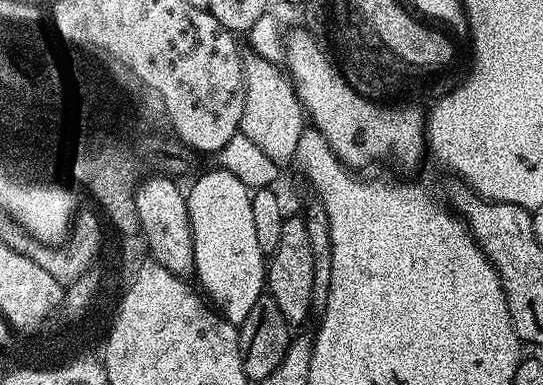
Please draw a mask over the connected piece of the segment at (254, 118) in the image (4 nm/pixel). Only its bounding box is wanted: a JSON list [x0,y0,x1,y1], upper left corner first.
[240,52,306,164]

